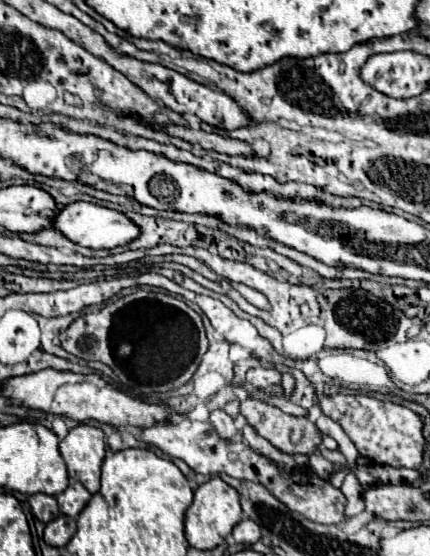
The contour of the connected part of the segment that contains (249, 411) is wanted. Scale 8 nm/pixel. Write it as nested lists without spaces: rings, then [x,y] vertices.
[[[248,397],[240,401],[240,413],[272,445],[286,453],[312,453],[320,443],[320,431],[306,417],[284,415],[280,409]]]

